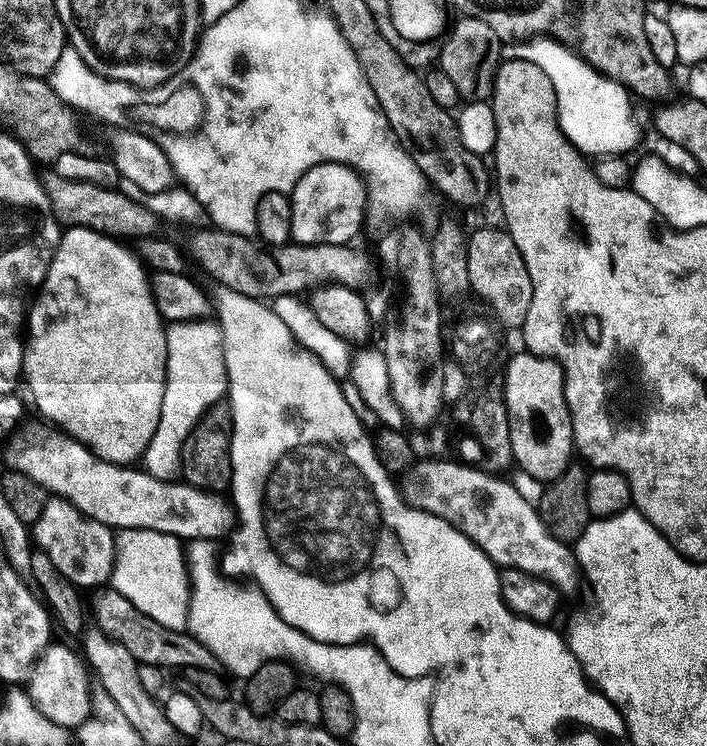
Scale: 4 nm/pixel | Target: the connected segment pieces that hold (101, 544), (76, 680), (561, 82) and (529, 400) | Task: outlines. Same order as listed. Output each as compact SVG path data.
M49 498L42 514L38 514L38 522L31 525L31 539L39 551L54 562L54 566L77 589L95 590L107 585L112 579L112 567L116 561L117 537L113 529L102 522L82 514L70 502L59 498Z
M56 643L47 644L36 657L36 662L28 674L26 691L36 709L46 714L50 722L58 722L58 726L75 730L91 715L92 688L90 683L88 684L90 672L78 652L76 654L74 649Z
M533 38L513 43L511 48L515 59L534 62L554 82L556 119L576 149L588 158L620 155L616 151L616 124L628 124L634 119L634 108L624 108L624 97L630 94L628 89L591 68L578 53L557 40Z
M520 350L503 365L504 393L508 411L510 446L515 467L545 482L558 479L573 463L572 419L564 397L564 372L557 360Z

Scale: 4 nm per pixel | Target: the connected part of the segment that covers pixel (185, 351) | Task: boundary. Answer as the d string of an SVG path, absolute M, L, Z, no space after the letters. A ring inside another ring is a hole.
M176 332L172 338L172 368L166 368L166 390L162 394L162 414L158 418L158 430L150 438L142 457L143 471L151 476L176 478L181 475L180 455L182 446L204 413L225 397L228 390L226 362L218 360L214 350L202 346L194 334Z

